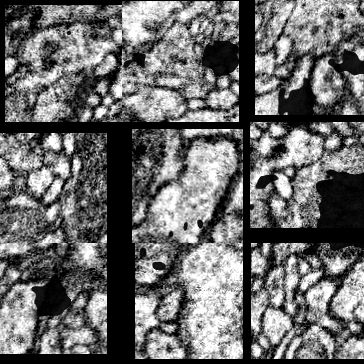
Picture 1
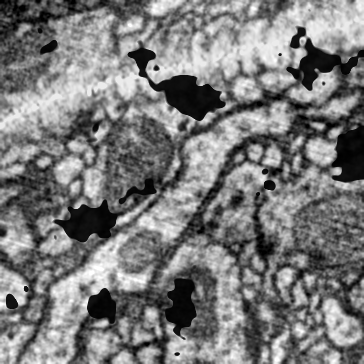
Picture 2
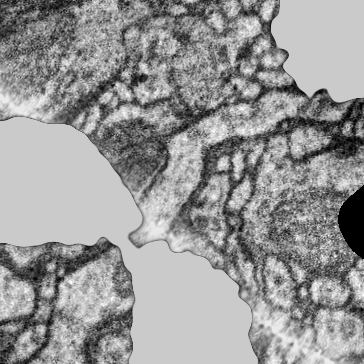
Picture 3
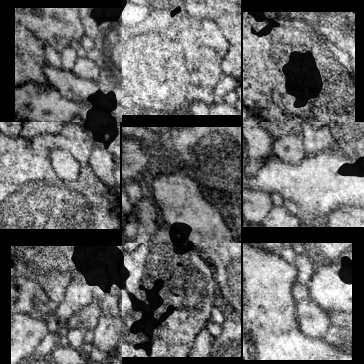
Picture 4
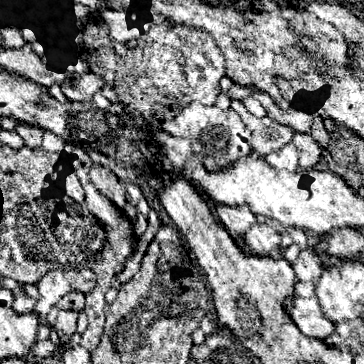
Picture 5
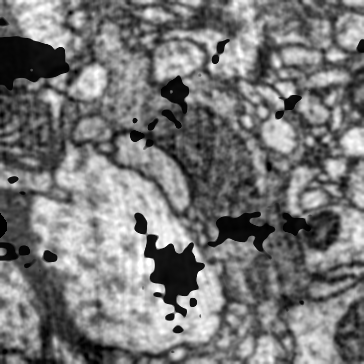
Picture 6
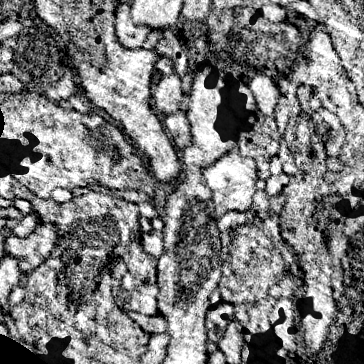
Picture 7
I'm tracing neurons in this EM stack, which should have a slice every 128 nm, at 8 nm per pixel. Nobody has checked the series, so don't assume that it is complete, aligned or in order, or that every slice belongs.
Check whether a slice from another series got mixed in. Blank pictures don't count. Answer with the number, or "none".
6

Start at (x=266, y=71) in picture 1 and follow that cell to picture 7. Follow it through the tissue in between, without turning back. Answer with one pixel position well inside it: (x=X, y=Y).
(x=232, y=341)

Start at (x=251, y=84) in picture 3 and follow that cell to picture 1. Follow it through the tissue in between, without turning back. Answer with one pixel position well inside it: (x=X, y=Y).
(x=220, y=99)

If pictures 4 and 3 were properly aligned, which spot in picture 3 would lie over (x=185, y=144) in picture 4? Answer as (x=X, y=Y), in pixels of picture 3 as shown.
(x=170, y=133)

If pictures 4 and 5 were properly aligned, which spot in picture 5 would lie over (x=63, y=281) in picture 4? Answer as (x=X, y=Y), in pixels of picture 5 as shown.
(x=52, y=278)

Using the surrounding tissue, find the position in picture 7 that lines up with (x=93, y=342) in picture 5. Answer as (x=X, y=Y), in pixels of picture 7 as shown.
(x=10, y=180)

